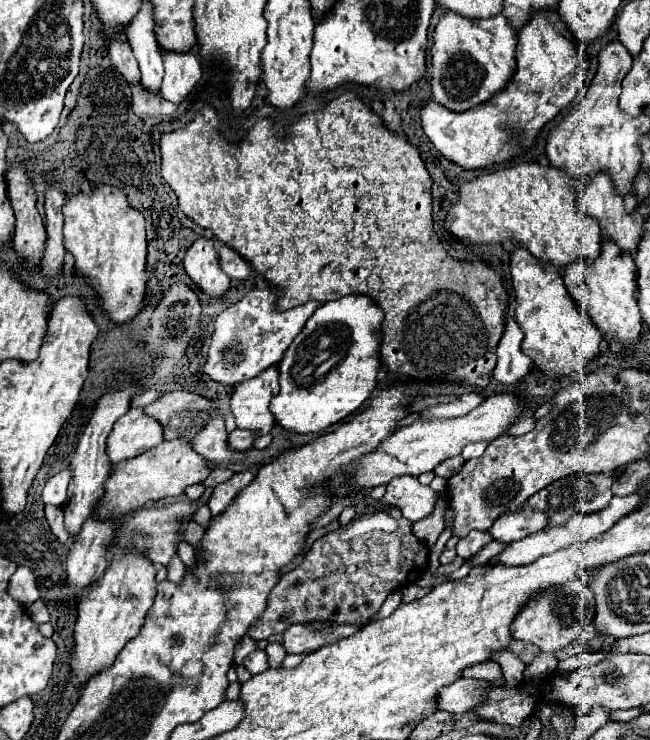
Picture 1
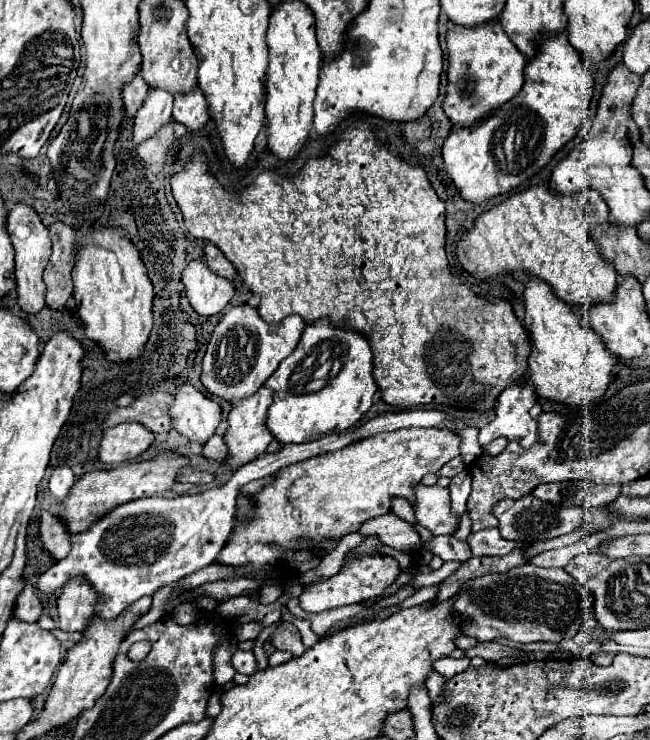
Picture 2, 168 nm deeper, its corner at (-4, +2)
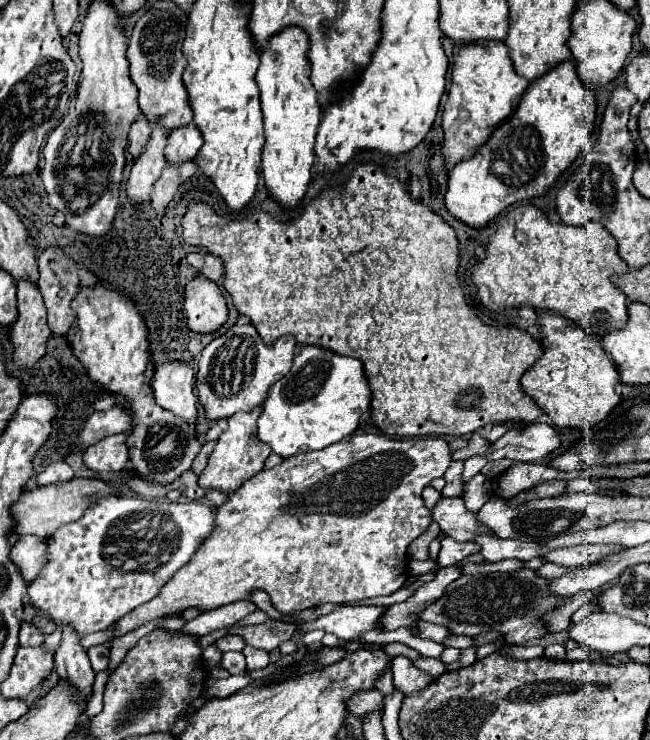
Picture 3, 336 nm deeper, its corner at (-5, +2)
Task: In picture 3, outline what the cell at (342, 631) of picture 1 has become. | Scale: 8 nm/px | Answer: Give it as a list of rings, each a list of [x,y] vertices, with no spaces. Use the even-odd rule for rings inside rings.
[[[276,620],[256,624],[256,626],[244,626],[244,628],[232,626],[230,628],[230,634],[240,634],[240,636],[244,636],[246,644],[250,644],[254,648],[262,648],[266,652],[276,650],[282,642],[290,640],[294,636],[294,632],[296,632],[294,624],[276,622]]]

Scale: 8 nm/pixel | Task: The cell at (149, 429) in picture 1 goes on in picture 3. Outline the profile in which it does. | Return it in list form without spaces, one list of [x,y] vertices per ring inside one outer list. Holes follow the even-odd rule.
[[[128,434],[106,436],[84,452],[84,464],[96,472],[120,472],[128,466]]]

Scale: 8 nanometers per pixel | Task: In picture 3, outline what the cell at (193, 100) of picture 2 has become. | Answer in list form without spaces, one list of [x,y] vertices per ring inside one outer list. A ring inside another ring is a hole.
[[[194,122],[178,126],[170,132],[170,140],[166,146],[166,160],[168,162],[192,160],[200,152],[202,144],[204,144],[202,132],[198,132],[198,126]]]

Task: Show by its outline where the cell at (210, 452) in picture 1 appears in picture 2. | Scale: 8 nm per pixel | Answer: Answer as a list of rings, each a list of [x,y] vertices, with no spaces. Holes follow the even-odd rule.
[[[183,384],[173,394],[169,416],[173,420],[173,430],[193,442],[205,444],[213,436],[215,426],[221,422],[221,408],[195,386]]]

